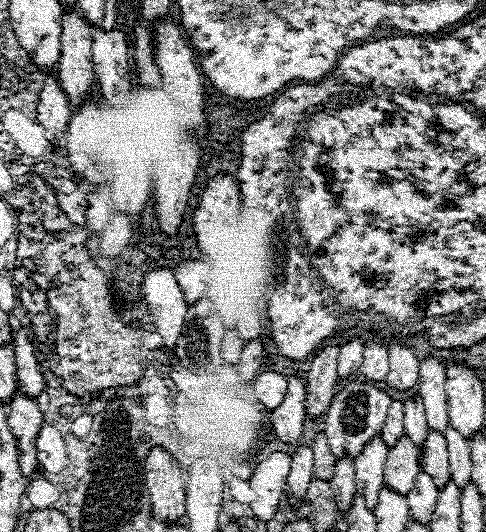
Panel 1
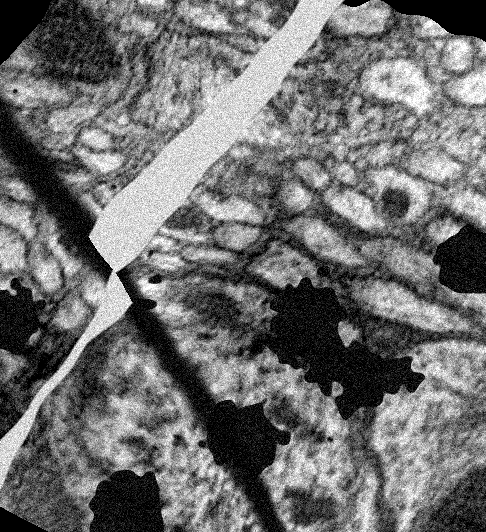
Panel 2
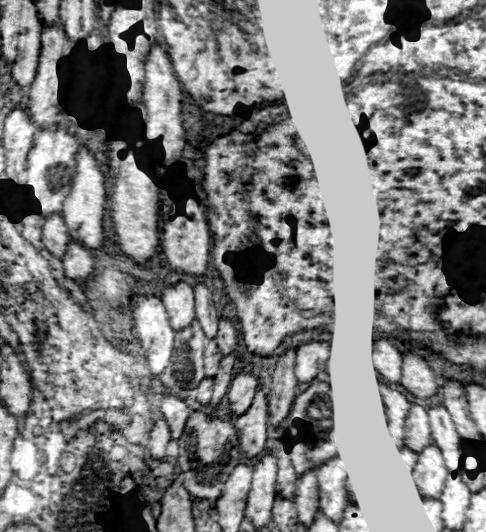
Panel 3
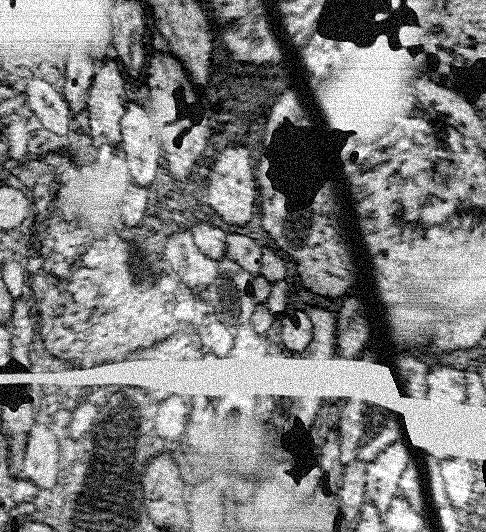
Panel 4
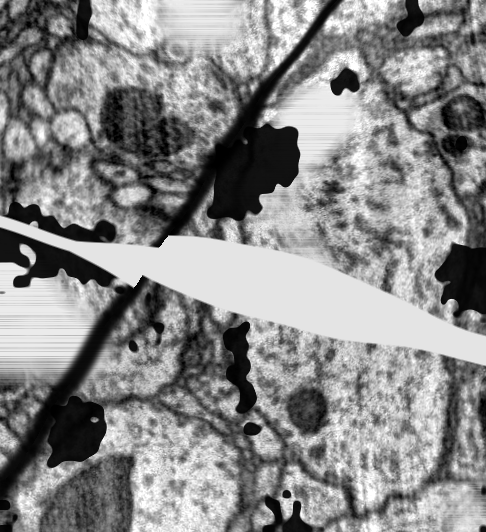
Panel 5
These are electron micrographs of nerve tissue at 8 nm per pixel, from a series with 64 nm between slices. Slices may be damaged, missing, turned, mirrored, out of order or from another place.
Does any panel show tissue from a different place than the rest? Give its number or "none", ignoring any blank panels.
5

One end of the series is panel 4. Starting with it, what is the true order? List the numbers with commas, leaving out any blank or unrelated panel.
4, 1, 3, 2

